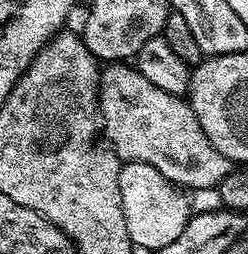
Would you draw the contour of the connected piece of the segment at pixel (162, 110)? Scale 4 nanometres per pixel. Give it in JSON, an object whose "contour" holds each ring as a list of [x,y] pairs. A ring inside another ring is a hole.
{"contour":[[[110,64],[101,71],[98,102],[103,125],[110,132],[109,143],[123,163],[152,164],[160,176],[187,191],[213,191],[230,174],[232,164],[204,136],[189,101],[156,88],[133,65]]]}

